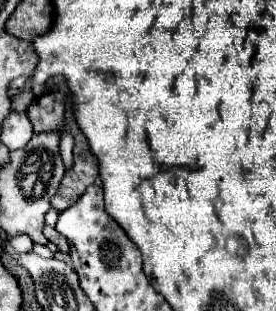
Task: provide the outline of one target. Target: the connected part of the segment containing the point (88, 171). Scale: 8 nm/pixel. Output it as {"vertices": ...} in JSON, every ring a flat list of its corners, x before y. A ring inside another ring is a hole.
{"vertices":[[76,141,74,145,74,165,64,173,64,179,58,187,58,193,52,197,52,209,64,211,76,203,76,199,84,193,88,185,92,185,98,177,98,159,90,153,88,143]]}

